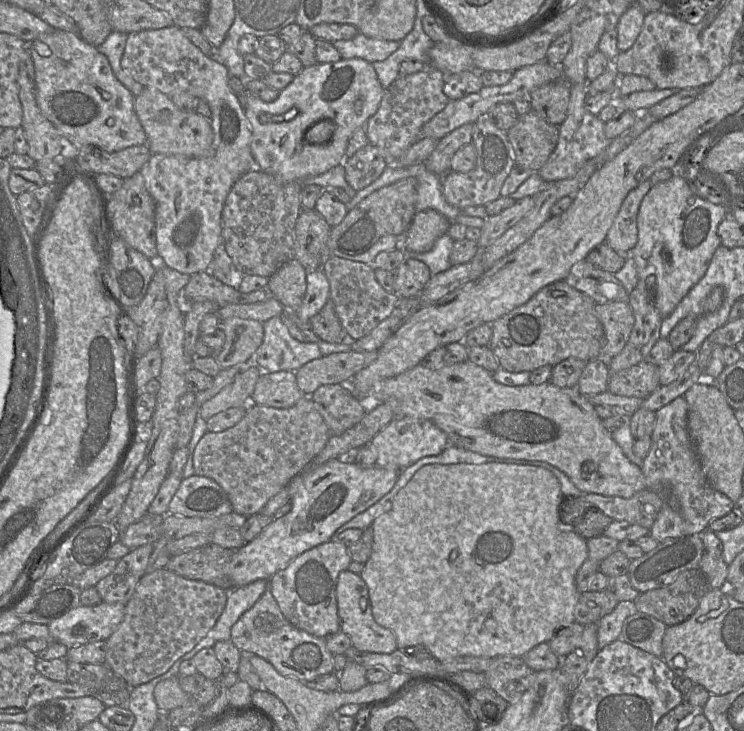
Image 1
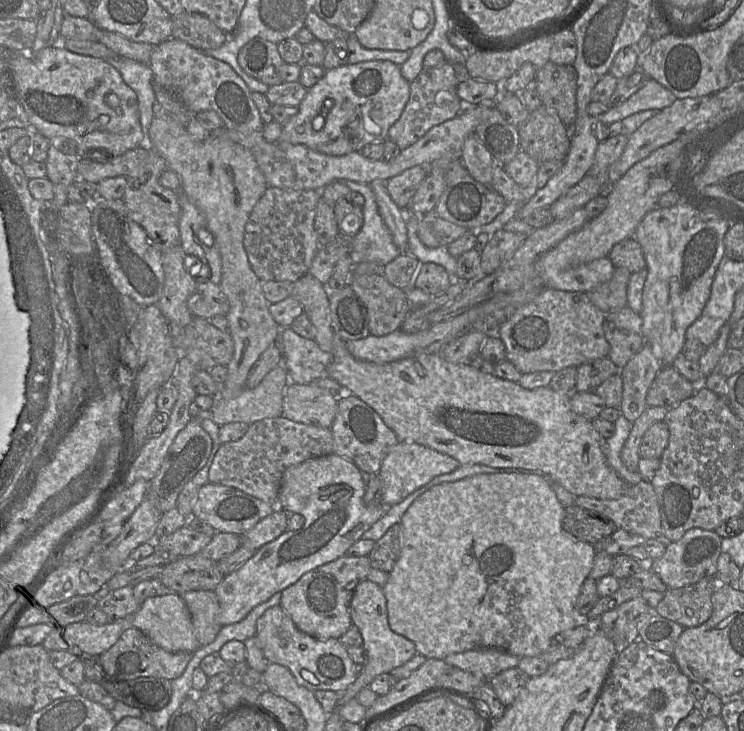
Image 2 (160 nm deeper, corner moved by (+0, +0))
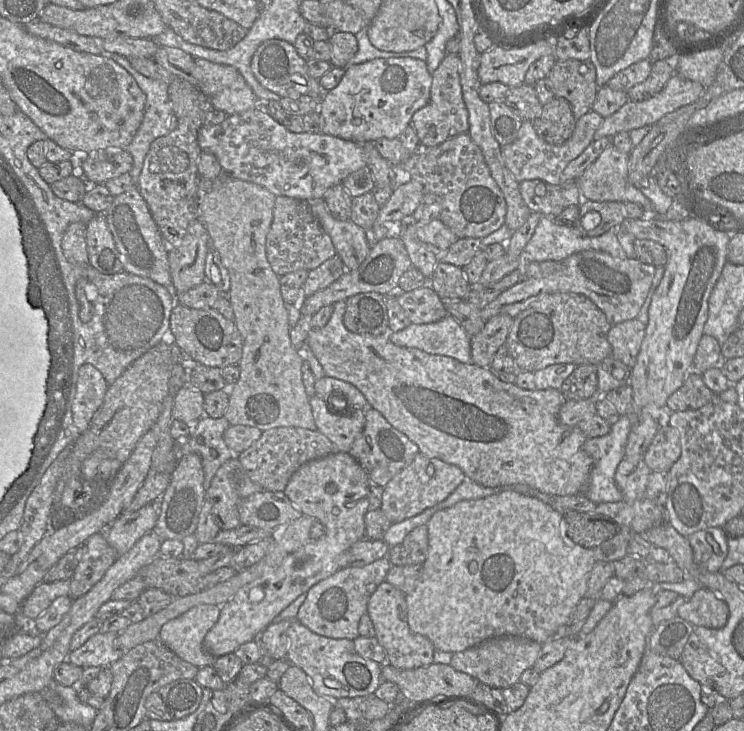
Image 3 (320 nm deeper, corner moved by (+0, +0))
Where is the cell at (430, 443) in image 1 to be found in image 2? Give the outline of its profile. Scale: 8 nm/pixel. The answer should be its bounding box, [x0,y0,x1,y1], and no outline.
[378,442,460,507]

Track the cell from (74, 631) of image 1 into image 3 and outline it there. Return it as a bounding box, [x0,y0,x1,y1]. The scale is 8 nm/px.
[67,633,123,668]

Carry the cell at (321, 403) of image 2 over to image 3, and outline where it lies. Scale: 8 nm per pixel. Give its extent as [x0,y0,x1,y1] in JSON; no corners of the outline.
[310,396,365,453]

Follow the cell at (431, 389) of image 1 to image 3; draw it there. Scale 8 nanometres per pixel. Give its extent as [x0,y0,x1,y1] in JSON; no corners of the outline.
[304,301,594,496]

